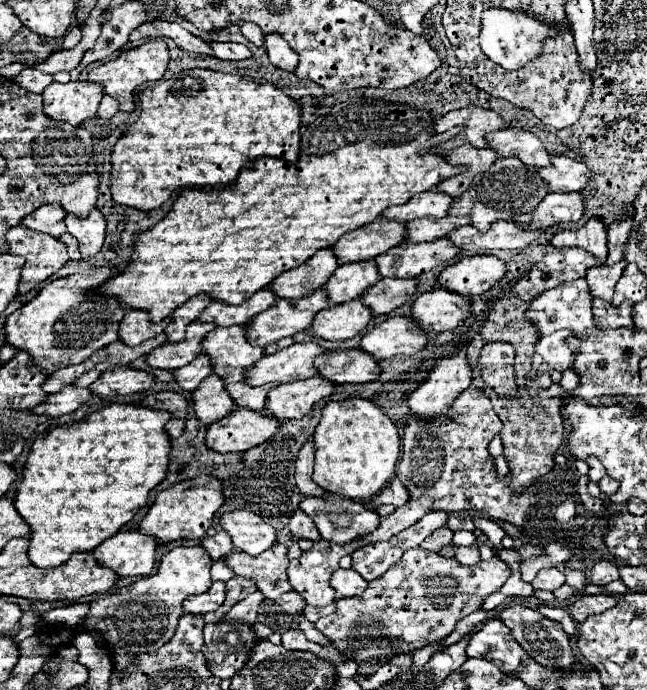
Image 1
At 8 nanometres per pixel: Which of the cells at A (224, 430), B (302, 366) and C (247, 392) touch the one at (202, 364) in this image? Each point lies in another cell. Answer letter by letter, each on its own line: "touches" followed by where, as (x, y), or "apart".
A: apart
B: apart
C: apart

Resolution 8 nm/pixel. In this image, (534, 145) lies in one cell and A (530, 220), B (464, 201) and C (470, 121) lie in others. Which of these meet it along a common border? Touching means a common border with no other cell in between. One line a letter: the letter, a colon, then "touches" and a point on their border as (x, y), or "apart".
A: apart
B: touches (519, 160)
C: touches (493, 131)

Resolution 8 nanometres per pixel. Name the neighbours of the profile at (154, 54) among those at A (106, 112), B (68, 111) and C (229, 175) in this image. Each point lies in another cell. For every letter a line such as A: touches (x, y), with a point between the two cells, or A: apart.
A: touches (114, 99)
B: touches (98, 82)
C: touches (143, 86)

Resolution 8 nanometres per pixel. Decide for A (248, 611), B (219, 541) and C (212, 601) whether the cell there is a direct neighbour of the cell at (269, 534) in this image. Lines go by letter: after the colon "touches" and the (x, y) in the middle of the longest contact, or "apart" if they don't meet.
A: apart
B: touches (229, 536)
C: apart

